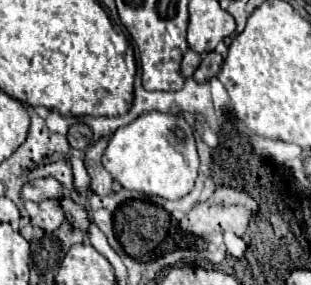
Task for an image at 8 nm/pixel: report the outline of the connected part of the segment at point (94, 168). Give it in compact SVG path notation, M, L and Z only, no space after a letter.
M102 137L100 141L92 143L86 149L86 157L84 157L84 165L86 165L86 171L90 175L90 191L96 193L96 195L108 195L108 193L112 193L114 179L112 179L112 175L100 163L106 145L108 145L108 139Z

